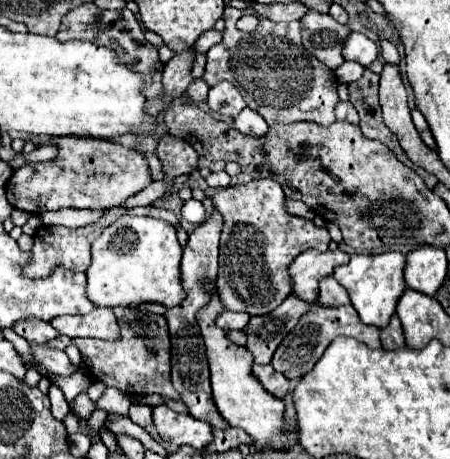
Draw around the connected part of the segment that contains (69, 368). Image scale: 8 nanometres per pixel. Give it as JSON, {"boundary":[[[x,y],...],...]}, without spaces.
{"boundary":[[[33,345],[33,355],[35,355],[37,363],[41,363],[45,369],[49,369],[55,375],[69,377],[69,375],[77,373],[77,367],[69,361],[65,351],[57,351],[47,345]]]}

